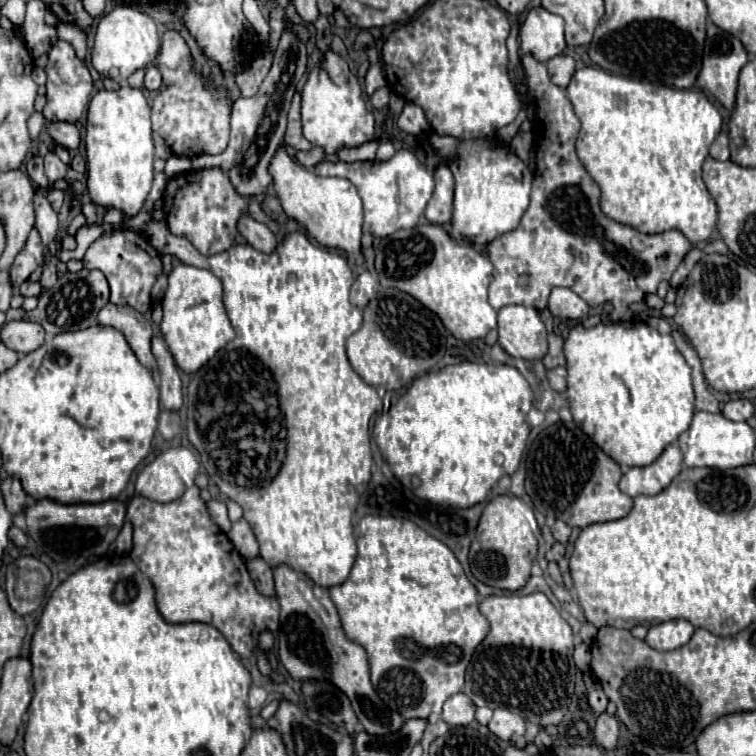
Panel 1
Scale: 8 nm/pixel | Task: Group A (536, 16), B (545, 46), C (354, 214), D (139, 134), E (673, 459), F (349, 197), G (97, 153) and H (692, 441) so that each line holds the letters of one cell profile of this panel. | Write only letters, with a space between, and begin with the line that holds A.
A B
C F
D G
E
H

